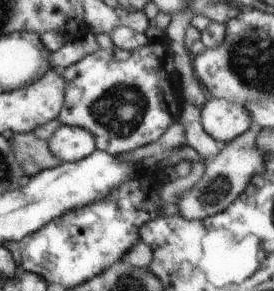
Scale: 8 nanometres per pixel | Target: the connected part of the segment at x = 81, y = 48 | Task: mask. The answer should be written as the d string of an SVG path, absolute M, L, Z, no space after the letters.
M89 31L89 34L81 39L75 40L75 42L66 42L55 52L51 53L49 56L49 62L51 64L51 69L61 70L67 68L79 62L88 56L100 50L99 44L95 42L96 35Z

